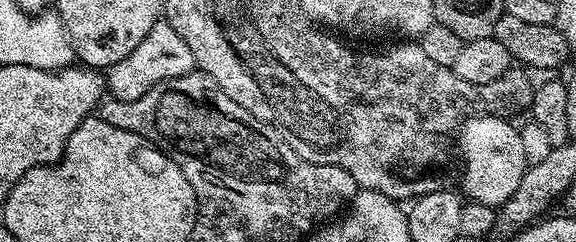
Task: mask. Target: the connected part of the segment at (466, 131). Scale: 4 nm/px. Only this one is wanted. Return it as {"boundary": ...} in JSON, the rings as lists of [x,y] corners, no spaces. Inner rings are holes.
{"boundary":[[[481,112],[466,118],[459,127],[461,138],[457,142],[458,148],[465,153],[464,197],[494,208],[499,208],[517,191],[519,180],[523,180],[527,169],[518,127],[497,117],[501,116]]]}

